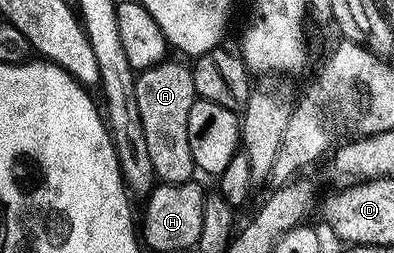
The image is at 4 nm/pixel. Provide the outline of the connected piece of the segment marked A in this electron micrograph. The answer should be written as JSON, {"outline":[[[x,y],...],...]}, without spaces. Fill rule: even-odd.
{"outline":[[[165,62],[136,77],[138,114],[142,114],[142,130],[146,130],[146,147],[154,158],[157,181],[163,184],[190,183],[197,175],[193,151],[190,150],[190,112],[198,97],[194,90],[191,67],[186,63]]]}

